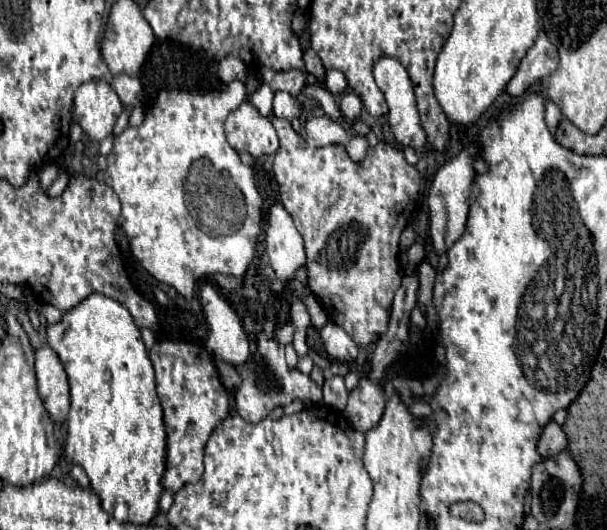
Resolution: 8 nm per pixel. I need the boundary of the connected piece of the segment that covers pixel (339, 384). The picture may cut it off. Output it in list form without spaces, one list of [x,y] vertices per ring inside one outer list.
[[[334,375],[332,379],[326,379],[324,387],[324,403],[338,409],[338,411],[344,411],[346,407],[346,399],[348,399],[348,391],[344,387],[344,379],[340,375]]]

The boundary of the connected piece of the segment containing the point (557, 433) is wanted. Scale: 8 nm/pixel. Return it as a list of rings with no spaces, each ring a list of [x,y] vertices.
[[[550,421],[542,435],[540,435],[540,441],[538,441],[538,451],[544,459],[550,459],[550,457],[556,457],[558,453],[566,451],[568,447],[568,439],[562,431],[562,427],[556,423],[556,421]]]

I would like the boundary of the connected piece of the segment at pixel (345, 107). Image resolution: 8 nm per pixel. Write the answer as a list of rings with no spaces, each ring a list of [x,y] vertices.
[[[346,91],[340,97],[340,111],[342,115],[350,117],[350,119],[358,119],[360,117],[360,97],[354,91]]]

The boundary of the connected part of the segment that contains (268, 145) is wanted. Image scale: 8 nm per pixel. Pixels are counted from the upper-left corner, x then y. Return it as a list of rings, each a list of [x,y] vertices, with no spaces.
[[[244,101],[226,123],[226,139],[236,151],[246,151],[252,157],[272,155],[278,149],[278,135],[268,117],[262,117],[252,101]]]

